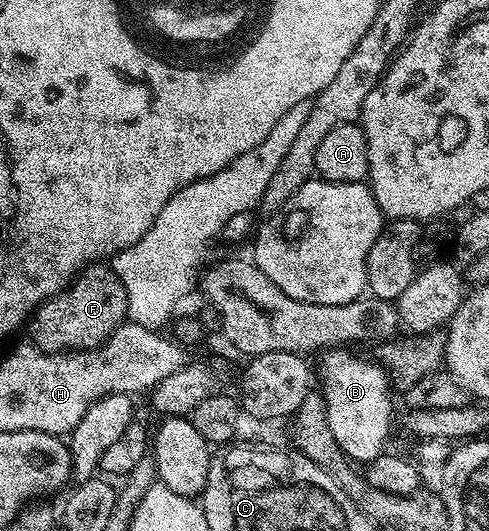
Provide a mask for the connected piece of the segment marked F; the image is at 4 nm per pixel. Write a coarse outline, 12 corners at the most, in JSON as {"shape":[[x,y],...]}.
{"shape":[[93,262],[26,324],[43,352],[104,344],[126,286]]}

